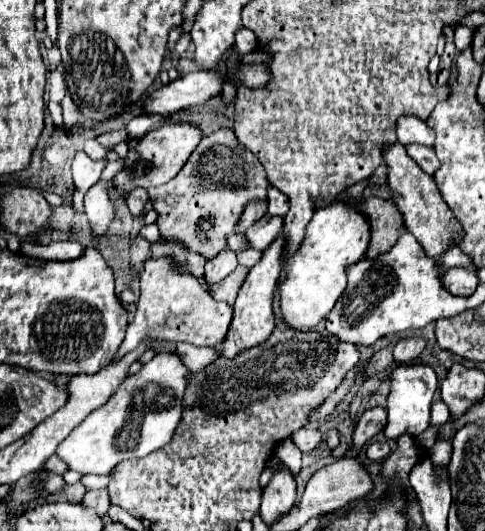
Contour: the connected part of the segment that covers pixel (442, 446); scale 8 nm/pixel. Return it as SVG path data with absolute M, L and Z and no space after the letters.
M438 439L430 449L428 457L434 463L434 467L448 467L450 453L452 453L452 439Z

